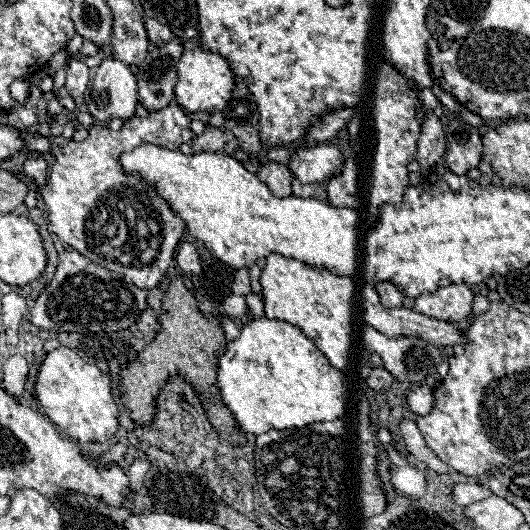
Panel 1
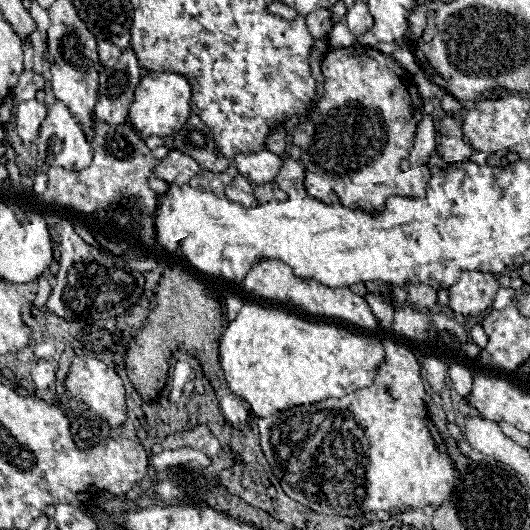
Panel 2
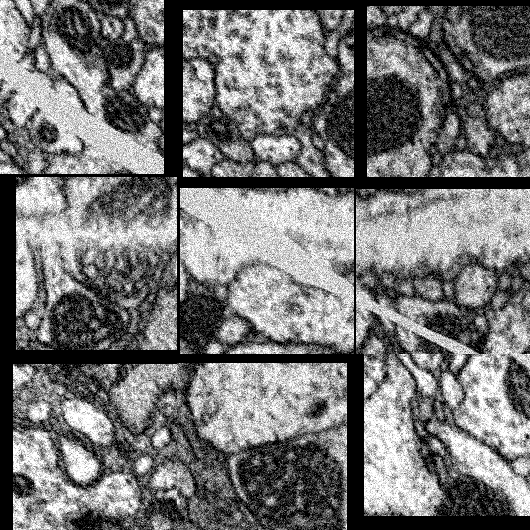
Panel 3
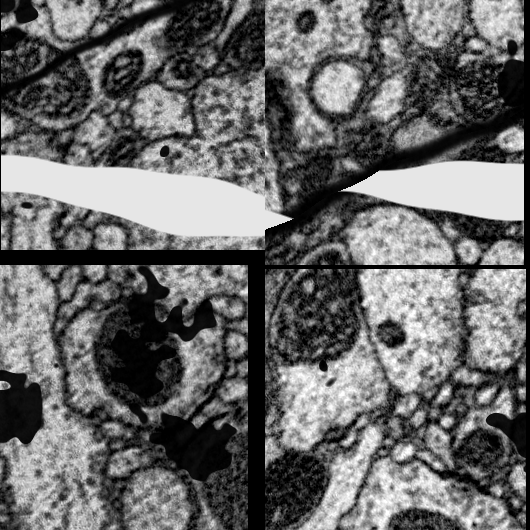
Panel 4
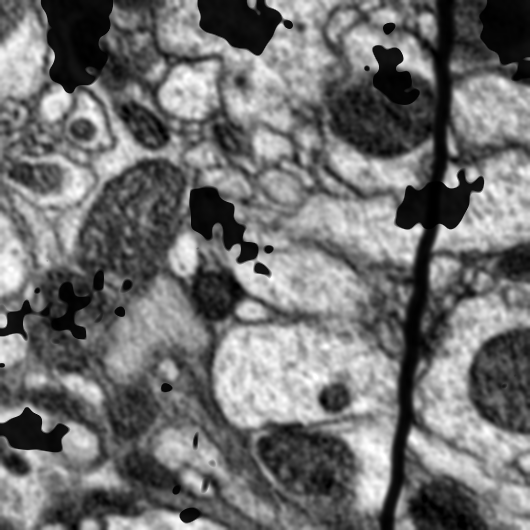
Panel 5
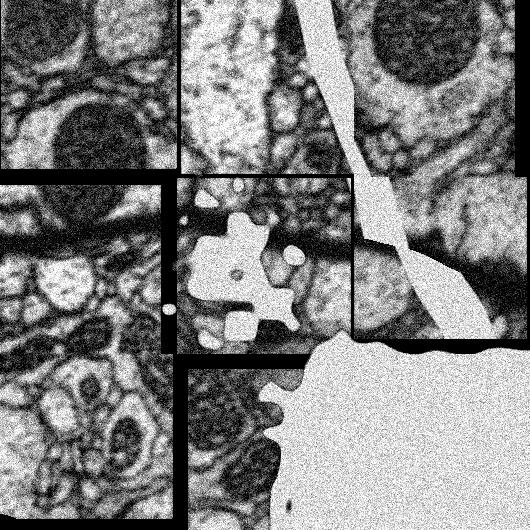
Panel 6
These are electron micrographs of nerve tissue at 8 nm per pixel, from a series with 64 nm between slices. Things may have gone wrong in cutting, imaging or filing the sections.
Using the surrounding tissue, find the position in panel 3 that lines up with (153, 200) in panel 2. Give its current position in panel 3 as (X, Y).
(170, 190)

